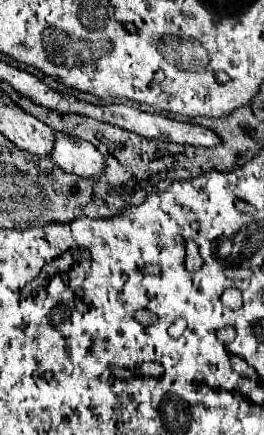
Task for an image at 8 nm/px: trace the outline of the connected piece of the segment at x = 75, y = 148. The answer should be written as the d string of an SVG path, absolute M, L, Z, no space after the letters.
M55 133L51 159L67 173L79 177L99 177L105 171L105 159L99 155L95 145L63 133Z

